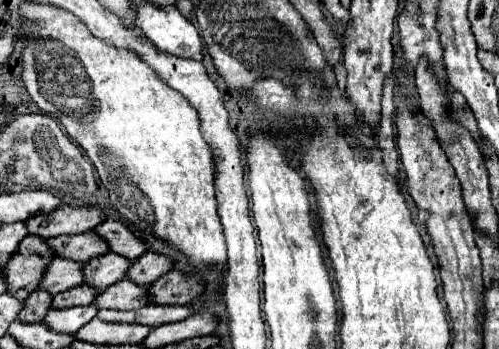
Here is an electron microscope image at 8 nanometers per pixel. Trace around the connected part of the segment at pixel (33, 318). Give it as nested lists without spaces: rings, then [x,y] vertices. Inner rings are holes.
[[[37,290],[25,300],[25,308],[19,314],[23,322],[43,322],[45,314],[51,310],[53,296],[47,290]]]

